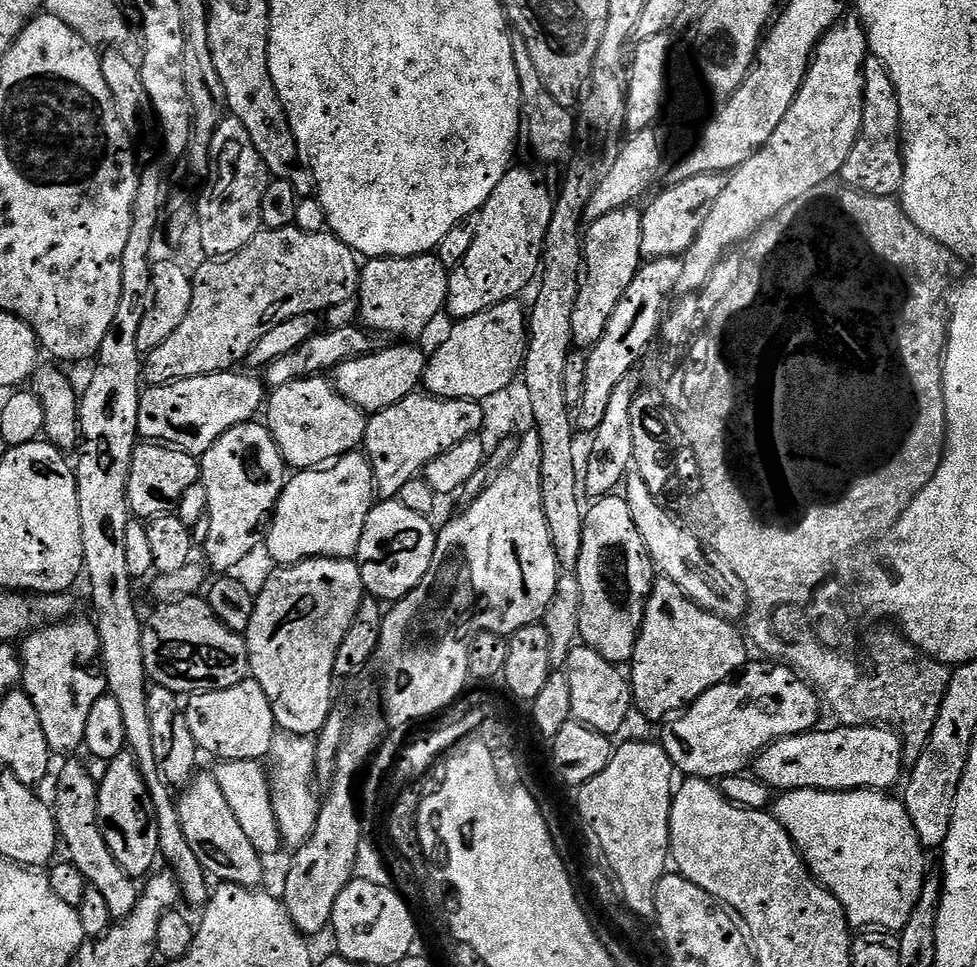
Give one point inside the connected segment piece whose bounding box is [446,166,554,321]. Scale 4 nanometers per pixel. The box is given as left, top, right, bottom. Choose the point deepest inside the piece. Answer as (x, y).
(511, 229)

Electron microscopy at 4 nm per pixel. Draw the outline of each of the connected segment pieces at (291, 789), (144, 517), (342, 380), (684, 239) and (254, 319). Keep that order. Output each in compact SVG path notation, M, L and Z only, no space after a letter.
M291 734L277 735L276 741L272 744L270 753L270 767L268 768L268 782L272 789L272 809L274 818L278 822L280 839L285 845L289 844L289 849L295 850L301 844L305 844L318 822L321 801L316 800L316 792L312 789L312 776L317 775L316 770L316 740L306 736L294 736Z
M159 442L137 443L130 462L128 511L144 522L153 520L156 516L169 515L180 503L182 494L186 494L190 486L198 483L201 483L201 479L200 460L197 457Z
M404 342L401 348L381 347L379 352L371 352L368 356L354 358L339 364L334 370L336 390L342 398L346 398L365 414L381 412L386 406L394 406L394 402L402 402L402 398L413 395L421 387L424 379L425 353L411 348L411 343Z
M727 173L698 175L686 182L672 184L641 213L641 252L645 259L680 256L696 240L699 230L728 181Z
M295 226L282 230L261 230L240 252L235 252L233 256L227 258L212 258L204 263L208 264L202 265L192 276L192 297L190 298L190 310L186 310L186 318L182 318L178 330L174 330L174 334L170 334L170 338L166 338L166 342L162 342L162 346L158 346L158 350L147 353L143 357L142 376L149 385L172 384L175 380L185 380L191 376L209 376L215 372L233 371L237 366L243 365L247 361L253 346L262 338L266 338L266 334L270 334L270 330L274 330L274 326L279 326L281 322L286 322L290 318L298 318L311 312L327 313L330 306L338 306L349 298L355 297L360 291L361 261L350 246L343 244L338 237L333 236L327 230L318 234L306 234L301 228Z

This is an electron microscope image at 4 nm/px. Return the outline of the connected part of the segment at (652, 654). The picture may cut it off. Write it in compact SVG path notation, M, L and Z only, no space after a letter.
M657 575L656 580L652 583L652 589L650 590L650 598L646 602L646 614L642 618L642 626L640 627L640 633L636 639L636 645L634 646L634 654L630 661L630 669L632 668L632 674L630 672L630 685L632 693L632 703L634 708L642 713L651 722L667 721L669 718L681 713L685 708L689 708L693 702L698 698L702 698L702 694L706 694L706 690L710 690L714 686L731 681L733 677L741 671L740 668L740 636L742 640L742 632L739 627L735 628L731 619L715 616L706 608L700 604L694 603L694 601L682 590L682 588L676 585L675 582L670 582L670 578L666 578L662 575Z

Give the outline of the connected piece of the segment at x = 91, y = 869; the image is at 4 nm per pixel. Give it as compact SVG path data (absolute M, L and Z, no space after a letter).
M76 758L69 759L64 765L62 769L61 777L58 779L58 794L57 794L57 802L54 807L54 811L56 813L56 831L58 833L59 839L62 841L62 848L68 851L67 859L74 865L78 866L78 870L82 870L82 874L85 878L87 878L89 885L98 890L98 894L102 894L102 899L106 901L107 908L110 909L110 914L112 915L113 921L119 922L124 919L124 917L128 916L134 910L134 906L138 902L138 898L141 894L141 889L138 887L137 881L133 879L133 877L128 876L126 874L126 870L122 870L122 866L118 866L118 862L114 862L114 854L110 854L110 846L106 846L106 838L102 838L102 830L98 830L98 802L96 801L96 790L98 787L97 777L94 775L91 776L88 773L88 768L84 764L79 764L78 761L74 760Z

